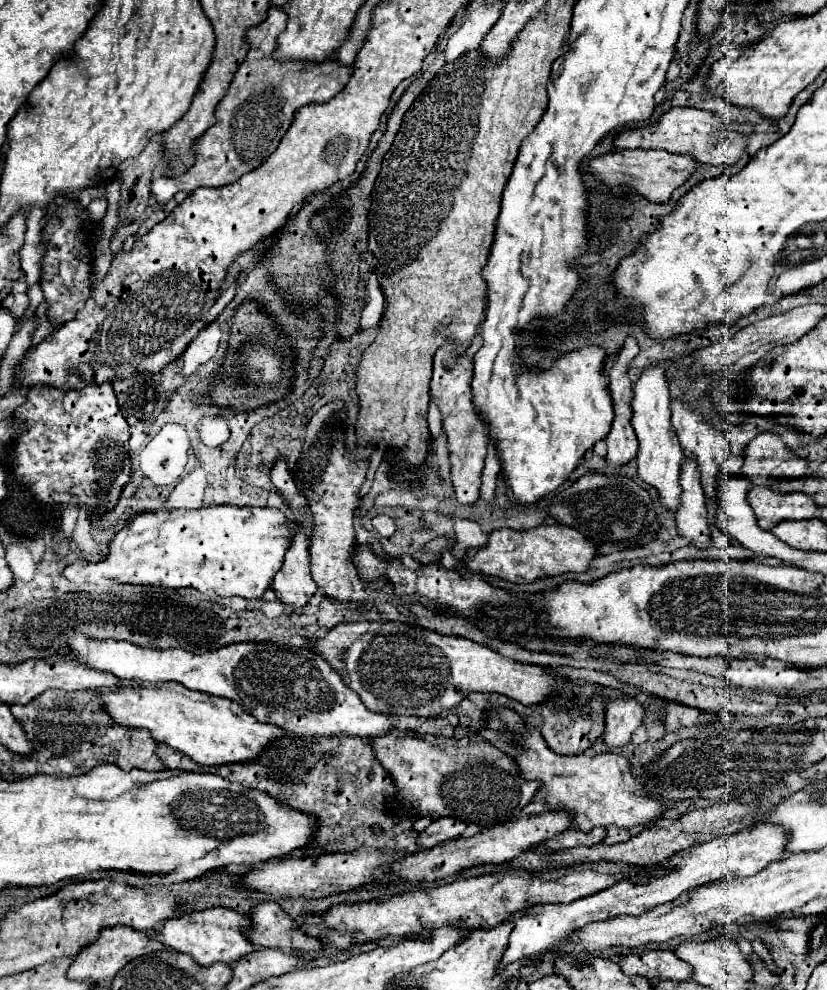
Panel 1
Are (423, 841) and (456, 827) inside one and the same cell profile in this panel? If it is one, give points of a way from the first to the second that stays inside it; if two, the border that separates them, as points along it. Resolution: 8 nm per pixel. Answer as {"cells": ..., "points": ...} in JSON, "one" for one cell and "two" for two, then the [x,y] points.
{"cells":"one","points":[[456,829]]}

